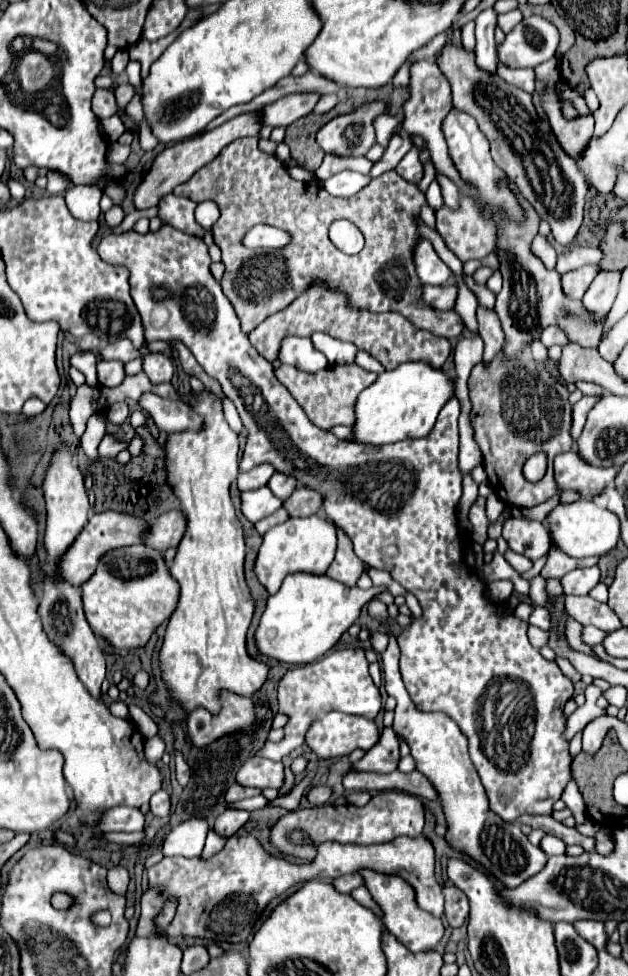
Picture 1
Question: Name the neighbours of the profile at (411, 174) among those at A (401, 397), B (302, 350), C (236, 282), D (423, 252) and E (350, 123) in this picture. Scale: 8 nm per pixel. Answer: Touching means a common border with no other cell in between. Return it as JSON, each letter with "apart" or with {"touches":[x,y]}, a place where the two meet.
{"A":"apart","B":"apart","C":{"touches":[404,178]},"D":"apart","E":"apart"}

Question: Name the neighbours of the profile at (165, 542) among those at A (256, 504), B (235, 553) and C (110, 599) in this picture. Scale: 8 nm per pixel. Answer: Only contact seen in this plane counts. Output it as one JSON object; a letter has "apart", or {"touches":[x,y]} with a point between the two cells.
{"A":"apart","B":{"touches":[186,526]},"C":{"touches":[153,547]}}

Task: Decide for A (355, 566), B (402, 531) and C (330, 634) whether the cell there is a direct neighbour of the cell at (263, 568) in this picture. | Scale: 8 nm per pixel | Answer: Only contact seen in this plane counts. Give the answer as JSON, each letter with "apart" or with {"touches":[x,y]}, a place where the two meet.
{"A":{"touches":[335,553]},"B":{"touches":[329,519]},"C":{"touches":[293,573]}}

